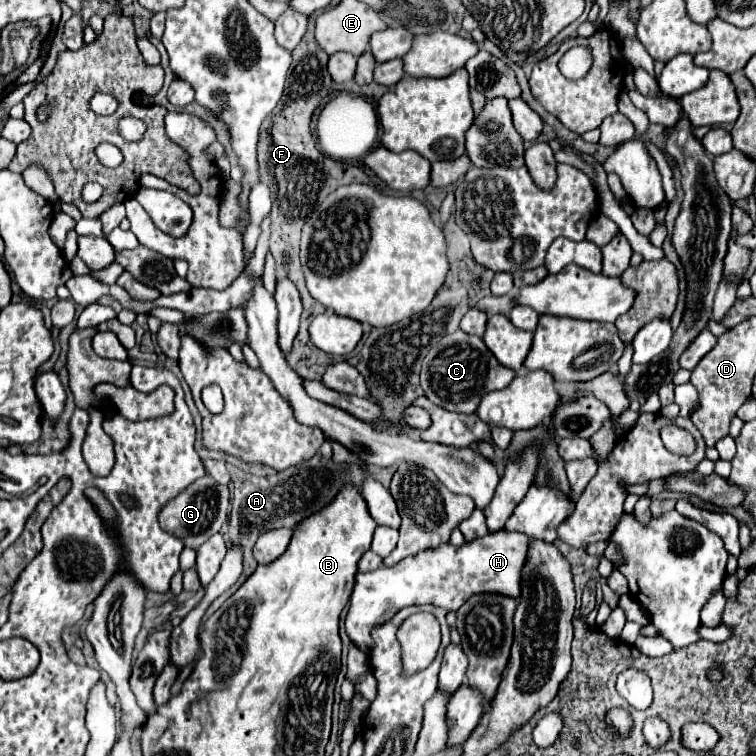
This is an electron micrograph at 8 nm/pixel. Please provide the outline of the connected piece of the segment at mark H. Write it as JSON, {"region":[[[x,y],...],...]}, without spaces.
{"region":[[[498,531],[488,533],[482,539],[474,539],[464,543],[462,547],[454,547],[452,543],[440,545],[438,549],[420,551],[402,559],[394,567],[380,567],[368,573],[356,573],[358,583],[354,585],[350,597],[350,609],[346,615],[346,633],[358,649],[366,655],[372,651],[372,629],[390,621],[400,609],[410,605],[430,603],[436,607],[444,607],[446,611],[458,611],[468,597],[478,593],[500,593],[512,599],[520,597],[520,581],[522,567],[526,565],[530,539],[522,533]]]}

